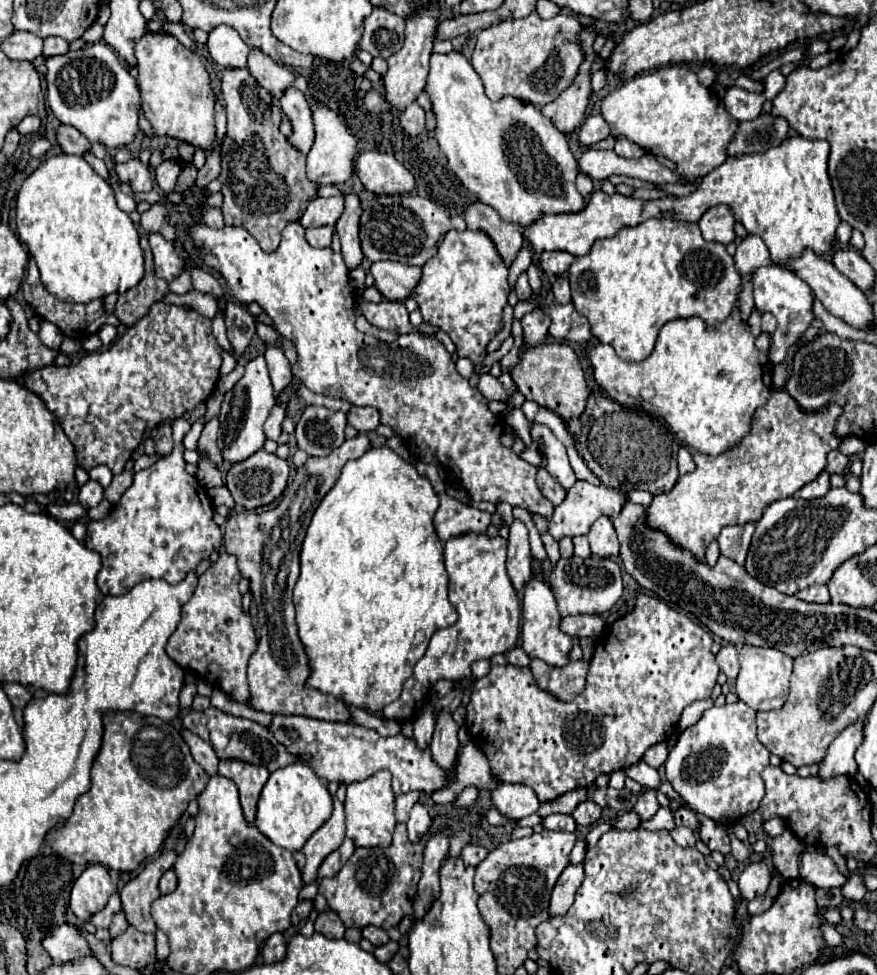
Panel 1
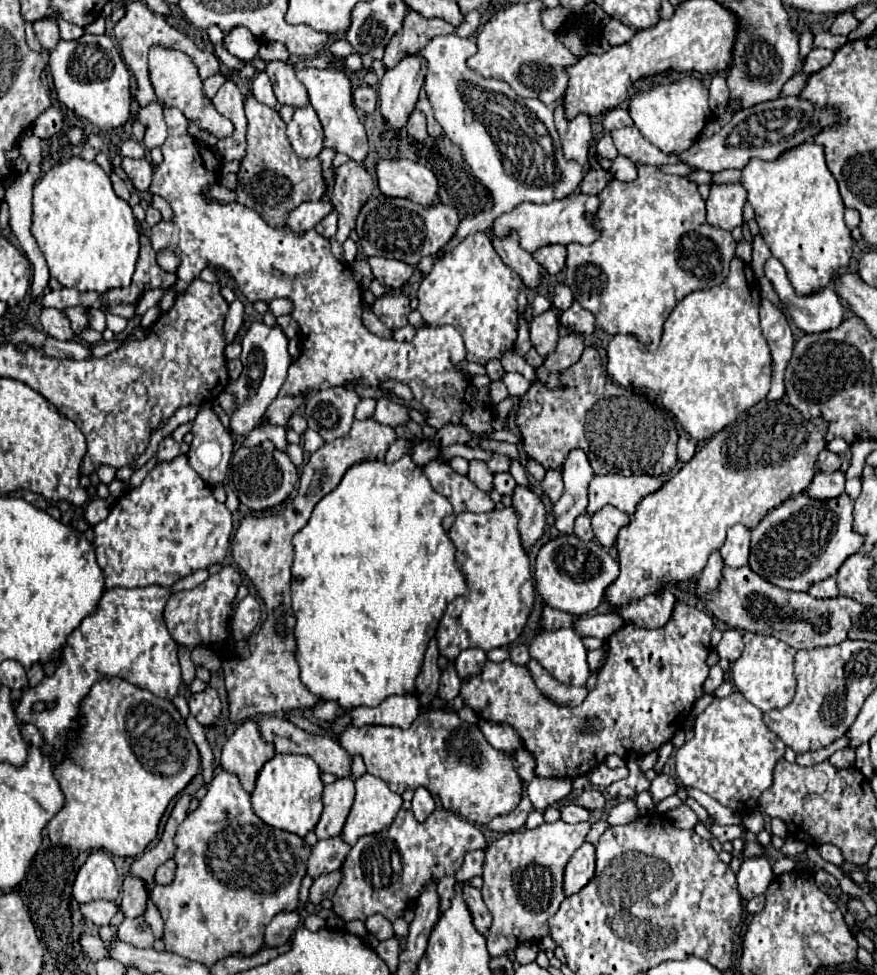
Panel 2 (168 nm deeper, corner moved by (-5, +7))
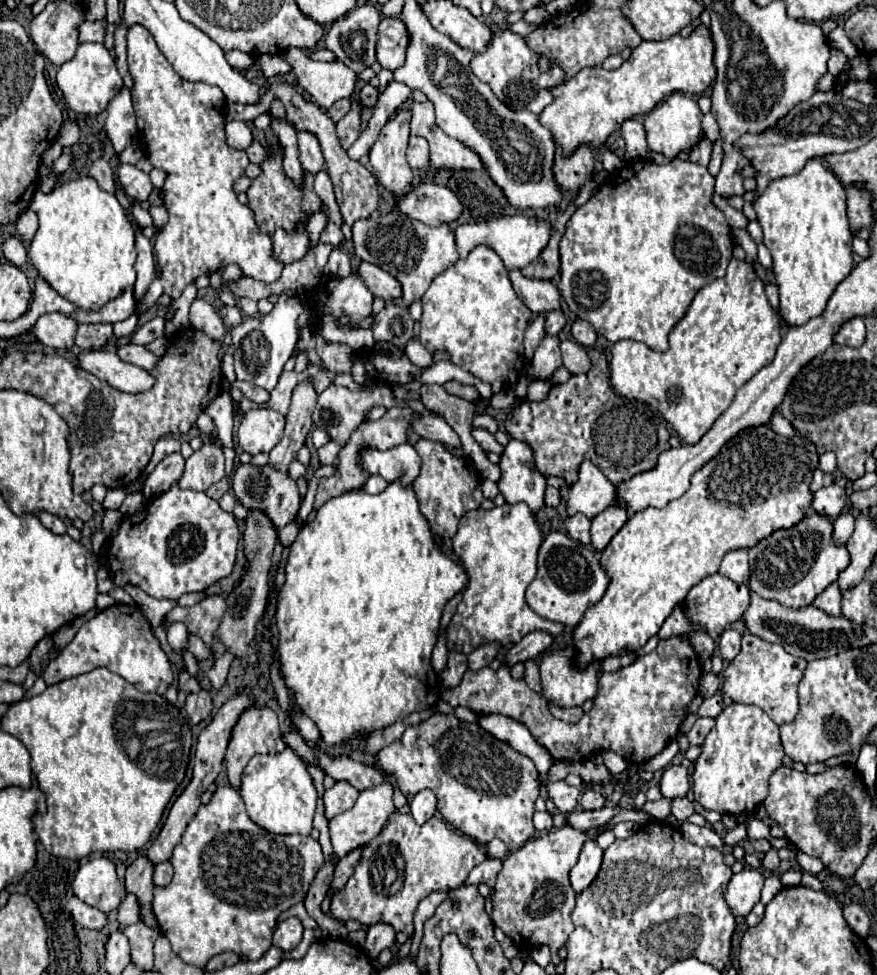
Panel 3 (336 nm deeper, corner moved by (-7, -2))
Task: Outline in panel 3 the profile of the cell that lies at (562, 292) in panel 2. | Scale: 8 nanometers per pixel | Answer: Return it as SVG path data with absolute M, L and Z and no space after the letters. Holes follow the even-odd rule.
M552 310L546 314L546 334L558 334L566 324L566 316L562 310Z

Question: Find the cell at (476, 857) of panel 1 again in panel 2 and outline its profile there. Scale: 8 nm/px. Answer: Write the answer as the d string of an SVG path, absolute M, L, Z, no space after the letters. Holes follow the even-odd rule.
M470 851L464 859L460 873L458 873L458 879L468 881L474 875L482 875L482 865L484 865L484 851Z

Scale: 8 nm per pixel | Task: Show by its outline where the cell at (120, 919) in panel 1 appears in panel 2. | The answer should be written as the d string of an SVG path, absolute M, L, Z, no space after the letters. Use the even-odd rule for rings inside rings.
M126 875L124 877L124 893L122 893L122 905L120 909L124 911L126 917L140 917L146 913L146 903L148 903L148 889L142 879L136 875Z

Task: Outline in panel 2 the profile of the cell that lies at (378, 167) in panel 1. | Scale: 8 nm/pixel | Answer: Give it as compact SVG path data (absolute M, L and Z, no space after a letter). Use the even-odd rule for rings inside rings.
M382 159L376 165L378 187L386 197L402 197L422 207L432 207L438 195L436 175L410 159Z

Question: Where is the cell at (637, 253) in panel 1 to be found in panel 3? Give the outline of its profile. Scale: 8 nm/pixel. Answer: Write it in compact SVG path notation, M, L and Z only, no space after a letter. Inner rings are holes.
M674 158L668 164L652 164L652 162L642 162L642 160L640 162L630 162L620 172L610 174L606 178L606 182L602 184L602 188L598 190L598 194L594 194L584 206L580 206L572 214L572 218L566 224L566 232L564 232L562 240L560 240L560 260L562 260L560 276L562 278L560 278L558 290L562 292L568 308L578 318L588 320L594 326L594 330L600 336L604 336L606 340L610 340L610 342L618 342L618 340L630 338L630 340L644 342L654 352L666 352L668 350L668 334L670 334L672 326L680 320L680 316L684 316L684 312L686 312L688 304L692 302L694 294L700 288L708 286L710 282L714 282L718 278L724 278L728 262L732 260L730 226L724 220L724 214L718 208L714 208L712 194L714 194L714 178L708 174L708 170L704 166L700 166L700 164L686 162L686 160L680 160L680 158Z

